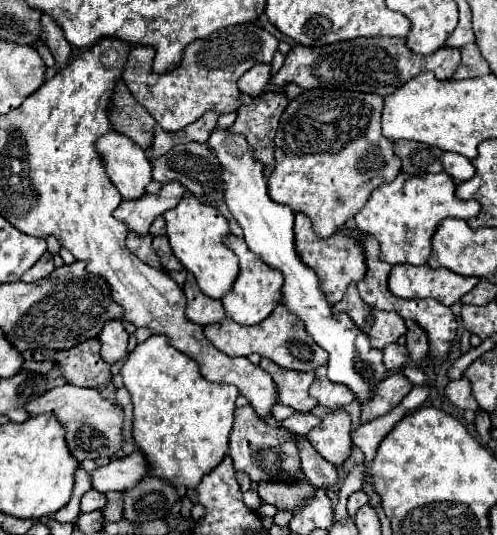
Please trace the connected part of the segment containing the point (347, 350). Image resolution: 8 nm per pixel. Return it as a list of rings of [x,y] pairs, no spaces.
[[[215,129],[209,137],[209,147],[219,157],[223,165],[223,183],[225,183],[225,203],[237,223],[243,227],[245,241],[249,249],[269,267],[281,271],[285,275],[285,285],[281,289],[281,305],[287,311],[295,313],[303,323],[305,331],[313,337],[313,341],[329,353],[329,373],[327,377],[333,383],[347,385],[357,401],[363,405],[367,399],[373,397],[377,385],[387,377],[387,369],[383,365],[381,349],[371,347],[369,337],[345,317],[345,313],[333,313],[331,303],[327,303],[327,295],[321,289],[321,279],[305,265],[295,249],[295,213],[289,205],[275,203],[269,197],[267,179],[263,175],[263,165],[255,161],[251,147],[247,145],[243,135],[229,133],[227,129]]]

